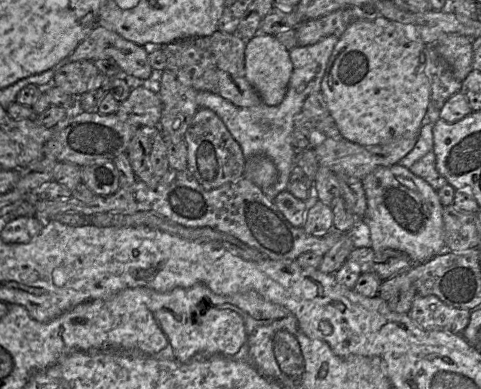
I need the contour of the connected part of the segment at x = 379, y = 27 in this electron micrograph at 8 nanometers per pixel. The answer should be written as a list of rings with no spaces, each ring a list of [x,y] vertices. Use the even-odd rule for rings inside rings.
[[[384,17],[357,20],[347,27],[343,34],[338,38],[338,42],[332,51],[325,74],[321,81],[321,92],[324,96],[329,113],[334,119],[340,136],[343,139],[362,146],[375,146],[386,144],[400,138],[418,137],[423,125],[423,118],[430,105],[431,97],[431,79],[428,73],[426,49],[427,44],[422,41],[412,25],[405,25]]]

